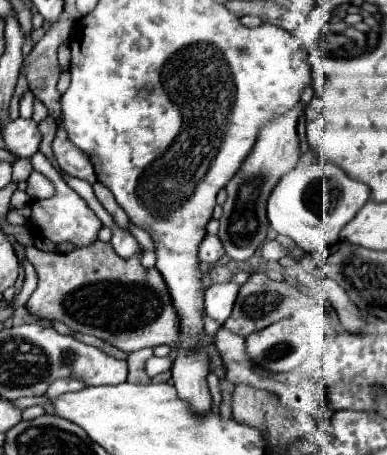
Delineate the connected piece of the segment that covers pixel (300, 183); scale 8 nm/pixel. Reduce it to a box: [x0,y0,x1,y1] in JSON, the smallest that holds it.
[267,160,369,254]

